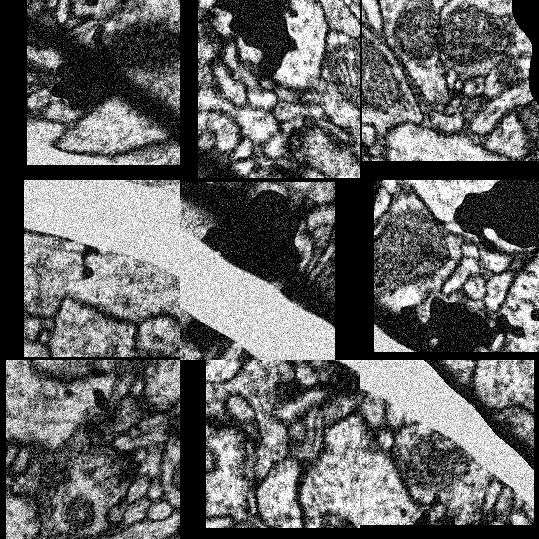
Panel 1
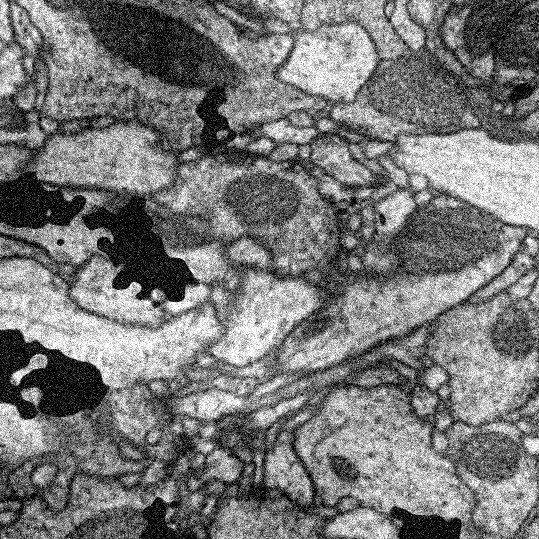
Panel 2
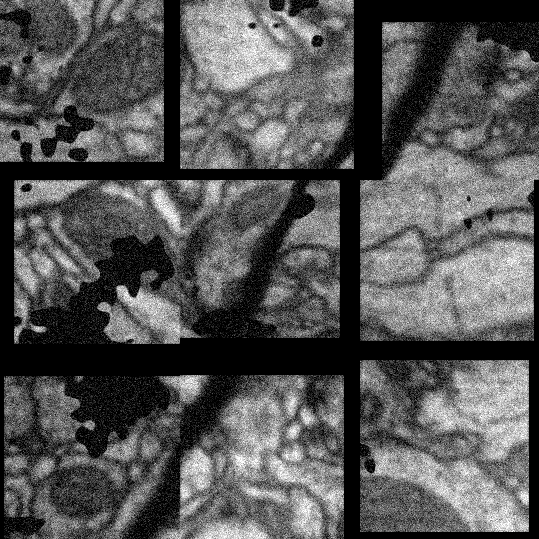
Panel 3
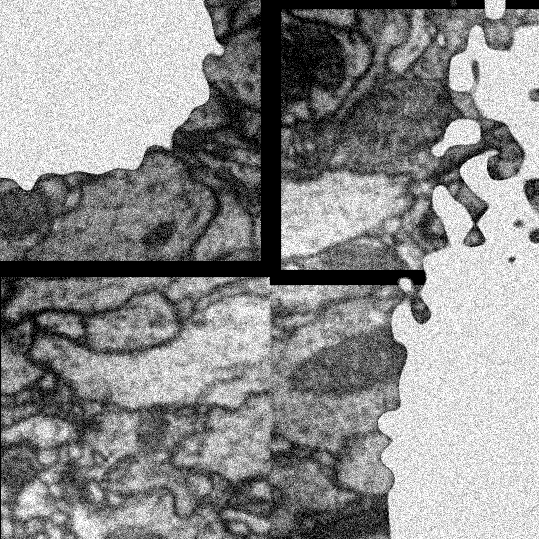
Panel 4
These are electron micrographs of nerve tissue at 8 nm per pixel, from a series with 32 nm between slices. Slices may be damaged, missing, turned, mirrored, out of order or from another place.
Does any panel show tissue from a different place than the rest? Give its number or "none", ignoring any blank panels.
none

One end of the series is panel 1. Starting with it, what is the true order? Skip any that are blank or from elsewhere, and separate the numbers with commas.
1, 3, 4, 2

